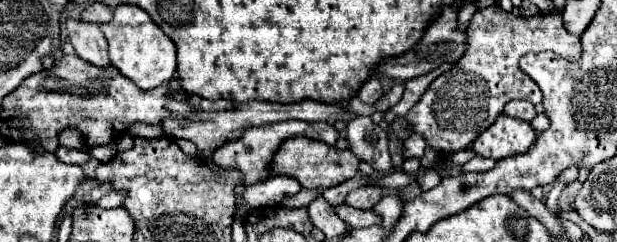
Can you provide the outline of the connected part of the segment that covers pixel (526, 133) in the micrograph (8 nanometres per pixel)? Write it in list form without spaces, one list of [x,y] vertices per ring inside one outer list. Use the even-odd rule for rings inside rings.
[[[499,115],[497,121],[487,131],[483,131],[471,147],[481,157],[505,159],[525,153],[535,139],[537,135],[531,123],[519,121],[515,117]]]

